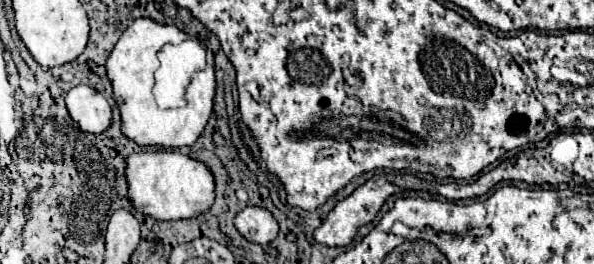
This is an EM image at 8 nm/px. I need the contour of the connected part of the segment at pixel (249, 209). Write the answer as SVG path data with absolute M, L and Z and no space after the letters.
M247 205L237 213L235 227L245 239L259 245L271 243L279 233L279 223L275 221L273 213L255 205Z

